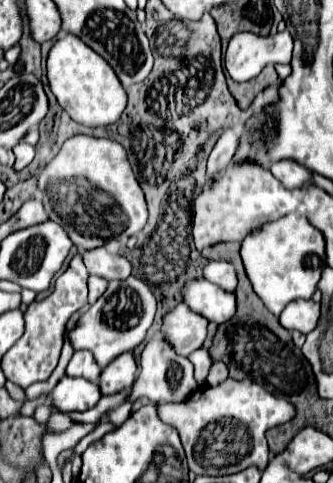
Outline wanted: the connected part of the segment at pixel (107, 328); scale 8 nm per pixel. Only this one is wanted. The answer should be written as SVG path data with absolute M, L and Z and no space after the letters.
M129 277L125 281L109 281L107 291L89 307L87 313L83 313L75 325L73 331L69 331L69 341L75 351L87 349L93 353L99 367L105 367L111 363L117 355L125 351L133 351L143 339L147 329L153 323L157 301L149 287L137 279Z

